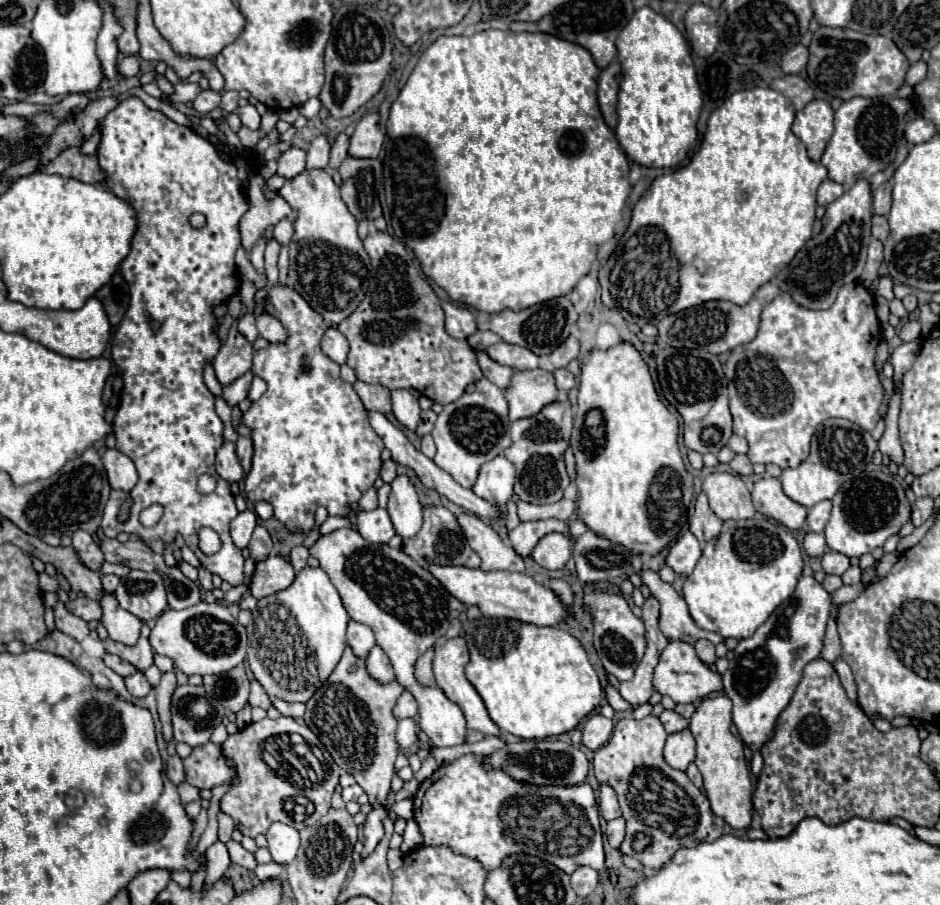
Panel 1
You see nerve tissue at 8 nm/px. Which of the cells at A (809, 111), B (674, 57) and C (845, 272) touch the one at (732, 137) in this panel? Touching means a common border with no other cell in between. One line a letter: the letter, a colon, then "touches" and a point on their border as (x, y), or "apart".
A: touches (800, 140)
B: touches (685, 161)
C: touches (792, 259)

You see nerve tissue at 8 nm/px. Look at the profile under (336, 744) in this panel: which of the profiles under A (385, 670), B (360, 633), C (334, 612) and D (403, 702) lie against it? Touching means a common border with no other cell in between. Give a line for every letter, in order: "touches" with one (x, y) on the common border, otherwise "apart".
A: touches (373, 676)
B: touches (354, 652)
C: touches (329, 676)
D: touches (395, 704)

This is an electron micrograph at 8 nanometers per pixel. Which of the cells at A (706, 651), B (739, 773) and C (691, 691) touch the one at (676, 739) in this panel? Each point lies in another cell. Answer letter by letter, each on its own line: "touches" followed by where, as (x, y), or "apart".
A: apart
B: touches (695, 742)
C: apart

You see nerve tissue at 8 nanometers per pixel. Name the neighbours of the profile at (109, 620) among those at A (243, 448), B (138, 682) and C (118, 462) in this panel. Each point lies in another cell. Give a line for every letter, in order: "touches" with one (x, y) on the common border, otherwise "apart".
A: apart
B: apart
C: apart

